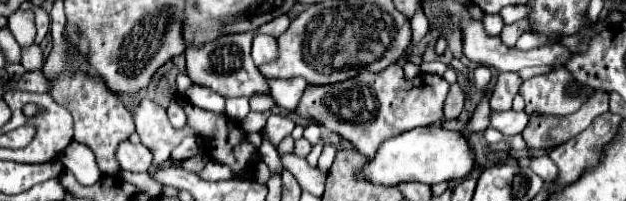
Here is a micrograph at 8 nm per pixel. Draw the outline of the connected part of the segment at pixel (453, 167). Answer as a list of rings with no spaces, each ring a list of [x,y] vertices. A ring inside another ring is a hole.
[[[418,127],[396,137],[386,139],[376,155],[368,159],[360,171],[358,179],[374,185],[398,185],[404,181],[420,181],[426,185],[464,179],[474,165],[474,153],[470,151],[468,139],[460,131],[446,131],[442,127]]]

